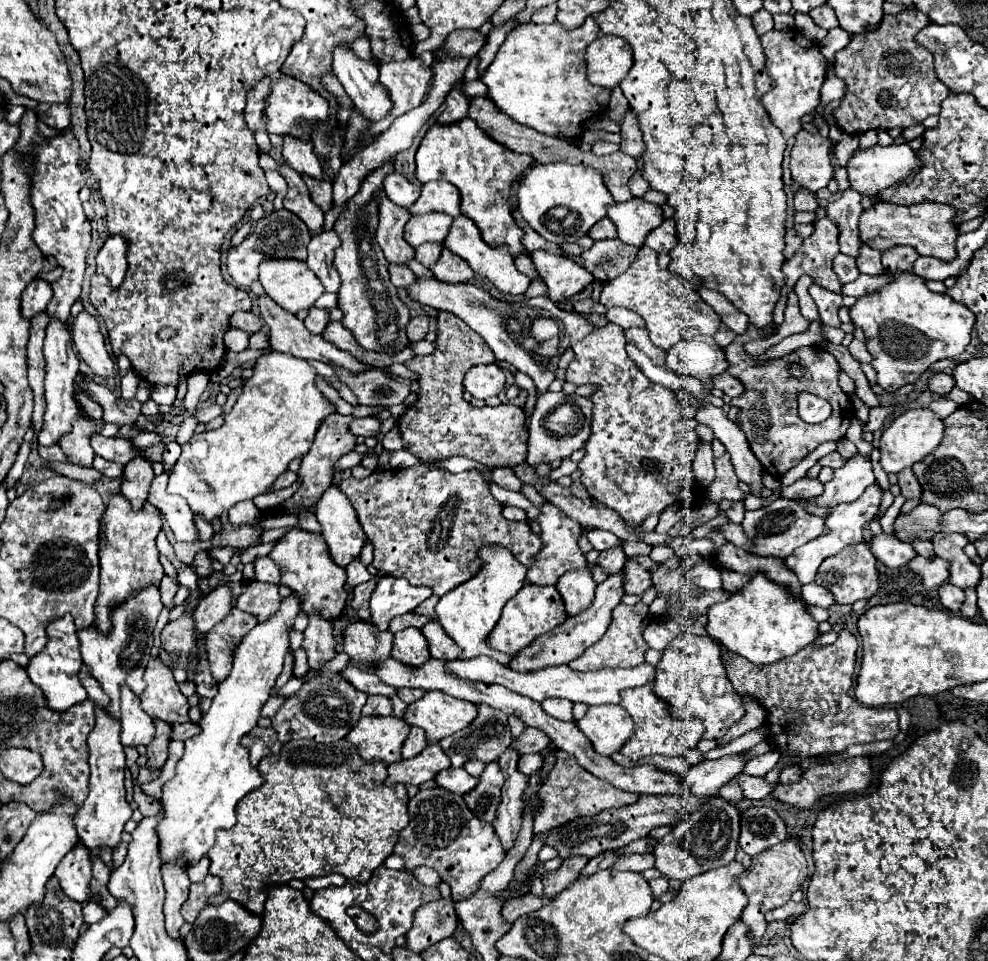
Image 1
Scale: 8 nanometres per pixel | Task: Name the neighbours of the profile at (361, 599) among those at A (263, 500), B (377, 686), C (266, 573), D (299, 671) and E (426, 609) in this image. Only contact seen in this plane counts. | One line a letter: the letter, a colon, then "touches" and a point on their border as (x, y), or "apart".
A: apart
B: apart
C: apart
D: apart
E: apart

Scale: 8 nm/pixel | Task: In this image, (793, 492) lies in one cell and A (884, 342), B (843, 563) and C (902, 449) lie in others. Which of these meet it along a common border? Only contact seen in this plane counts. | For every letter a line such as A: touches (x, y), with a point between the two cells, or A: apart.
A: apart
B: apart
C: apart

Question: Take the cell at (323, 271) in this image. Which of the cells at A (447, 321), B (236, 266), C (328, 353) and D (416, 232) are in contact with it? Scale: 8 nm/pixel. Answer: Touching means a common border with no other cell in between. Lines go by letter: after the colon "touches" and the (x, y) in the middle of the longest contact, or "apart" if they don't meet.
A: apart
B: touches (307, 248)
C: apart
D: apart

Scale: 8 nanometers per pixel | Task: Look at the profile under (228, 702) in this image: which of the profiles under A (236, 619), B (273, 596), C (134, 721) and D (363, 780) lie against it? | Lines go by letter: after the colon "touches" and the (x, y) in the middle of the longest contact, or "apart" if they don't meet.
A: touches (234, 652)
B: touches (273, 615)
C: apart
D: touches (256, 788)

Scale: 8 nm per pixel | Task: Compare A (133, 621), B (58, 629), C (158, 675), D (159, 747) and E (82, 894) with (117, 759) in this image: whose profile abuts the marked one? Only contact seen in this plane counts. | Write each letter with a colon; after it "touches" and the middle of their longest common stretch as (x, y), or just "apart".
A: touches (104, 691)
B: touches (82, 684)
C: apart
D: apart
E: touches (86, 849)

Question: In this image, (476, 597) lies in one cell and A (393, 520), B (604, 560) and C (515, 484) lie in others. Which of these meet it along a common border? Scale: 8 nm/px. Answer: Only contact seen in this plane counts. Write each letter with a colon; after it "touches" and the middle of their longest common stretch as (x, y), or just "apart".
A: touches (482, 564)
B: apart
C: apart

